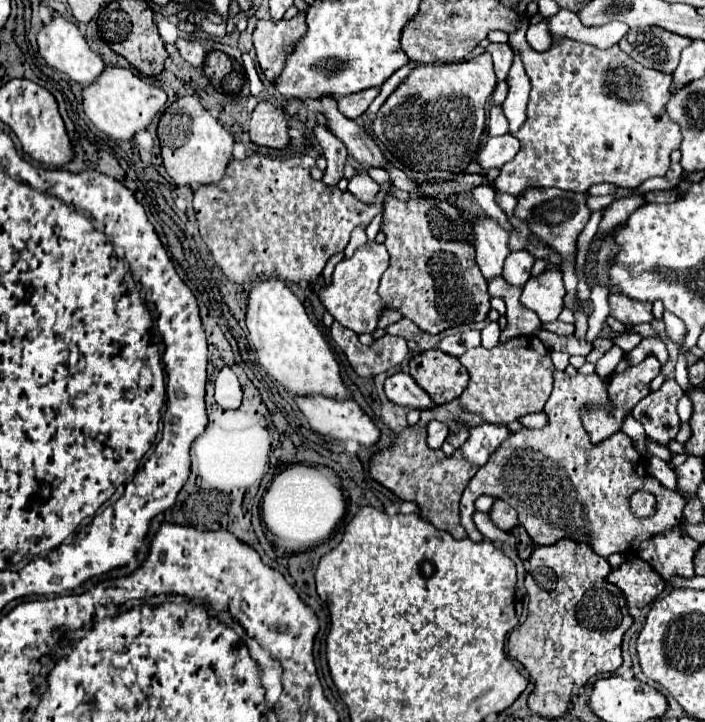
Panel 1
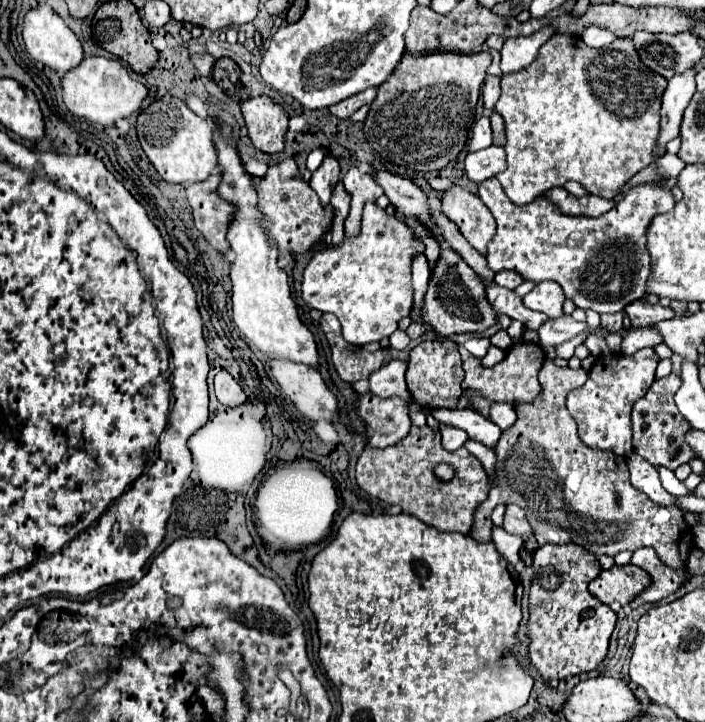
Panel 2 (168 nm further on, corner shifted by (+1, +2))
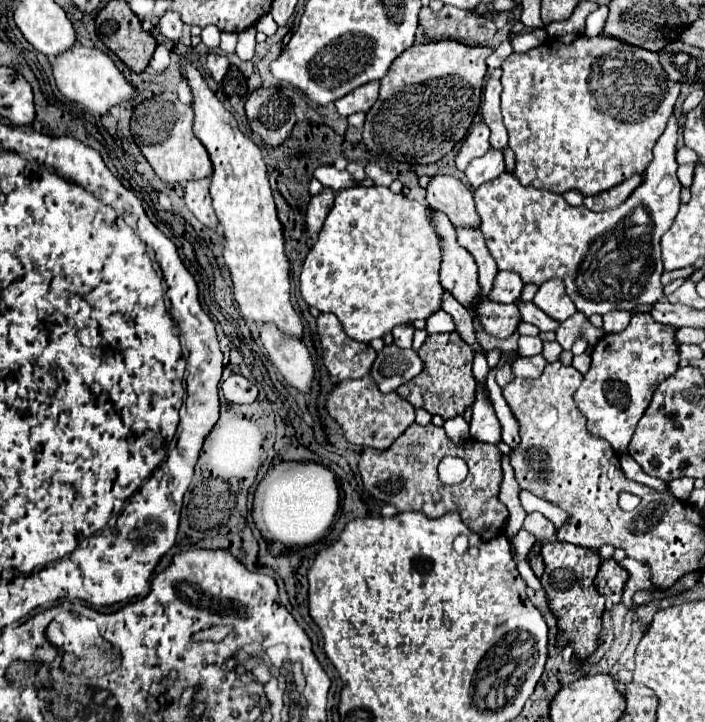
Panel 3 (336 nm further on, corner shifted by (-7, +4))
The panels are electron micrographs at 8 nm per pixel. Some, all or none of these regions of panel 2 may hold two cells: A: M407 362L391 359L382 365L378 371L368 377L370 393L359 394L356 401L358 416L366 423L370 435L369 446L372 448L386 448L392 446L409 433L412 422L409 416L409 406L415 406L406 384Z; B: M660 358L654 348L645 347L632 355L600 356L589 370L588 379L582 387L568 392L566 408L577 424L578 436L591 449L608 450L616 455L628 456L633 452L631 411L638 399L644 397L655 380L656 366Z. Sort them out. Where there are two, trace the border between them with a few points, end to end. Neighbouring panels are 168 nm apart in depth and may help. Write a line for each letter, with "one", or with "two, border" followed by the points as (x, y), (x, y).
A: two, border (370, 392), (382, 398), (396, 396), (408, 406)
B: one

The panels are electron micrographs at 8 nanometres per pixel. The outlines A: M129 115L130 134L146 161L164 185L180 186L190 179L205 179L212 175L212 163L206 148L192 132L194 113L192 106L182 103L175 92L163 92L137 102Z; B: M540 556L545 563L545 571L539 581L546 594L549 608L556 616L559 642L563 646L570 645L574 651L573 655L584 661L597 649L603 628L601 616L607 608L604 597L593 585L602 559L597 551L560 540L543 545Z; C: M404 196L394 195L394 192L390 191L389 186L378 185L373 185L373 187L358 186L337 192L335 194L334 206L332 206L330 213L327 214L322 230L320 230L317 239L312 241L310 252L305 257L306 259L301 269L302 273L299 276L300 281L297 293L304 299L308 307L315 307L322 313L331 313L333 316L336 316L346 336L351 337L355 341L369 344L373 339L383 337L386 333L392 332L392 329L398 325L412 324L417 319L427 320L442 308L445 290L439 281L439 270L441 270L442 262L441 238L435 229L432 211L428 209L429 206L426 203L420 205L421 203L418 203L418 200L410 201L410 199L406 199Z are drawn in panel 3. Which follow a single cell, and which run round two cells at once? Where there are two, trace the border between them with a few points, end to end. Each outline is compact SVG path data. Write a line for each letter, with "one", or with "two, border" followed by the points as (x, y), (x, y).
A: one
B: one
C: one

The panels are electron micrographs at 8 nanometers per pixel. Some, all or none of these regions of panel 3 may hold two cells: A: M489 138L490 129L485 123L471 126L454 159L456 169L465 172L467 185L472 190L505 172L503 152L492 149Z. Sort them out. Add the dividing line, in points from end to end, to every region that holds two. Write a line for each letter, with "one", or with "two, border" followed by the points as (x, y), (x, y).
A: two, border (490, 149), (474, 158), (464, 169), (465, 171)

